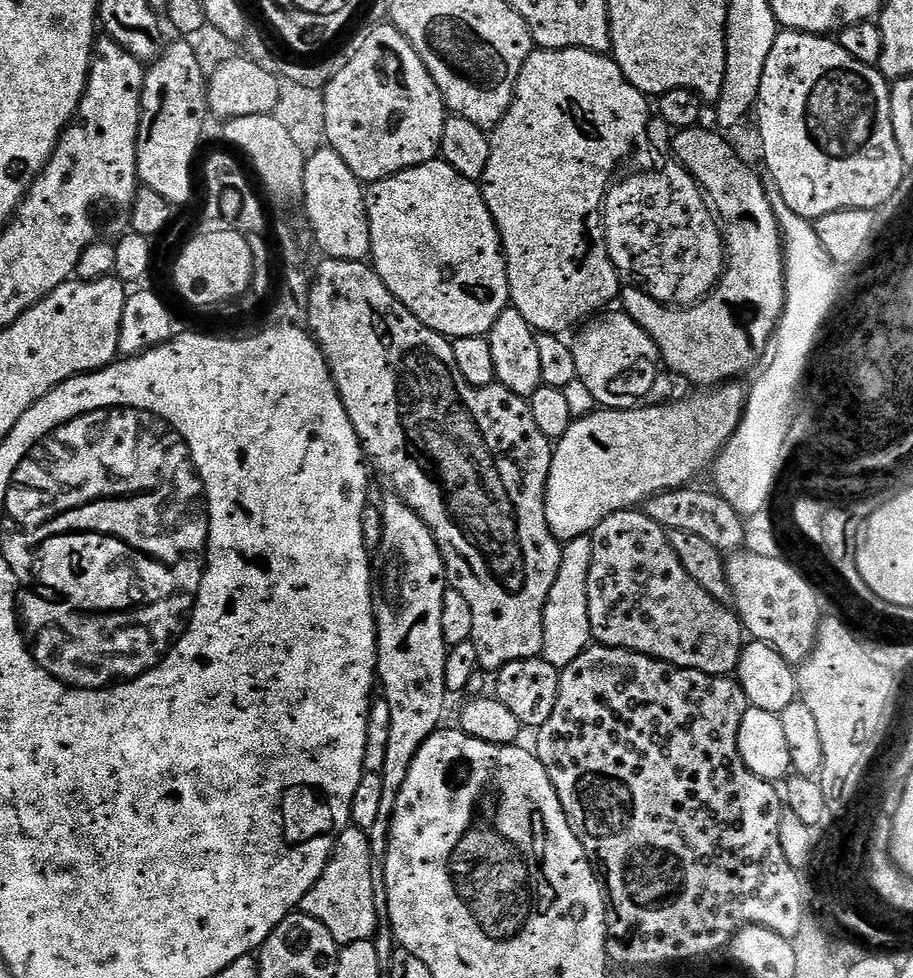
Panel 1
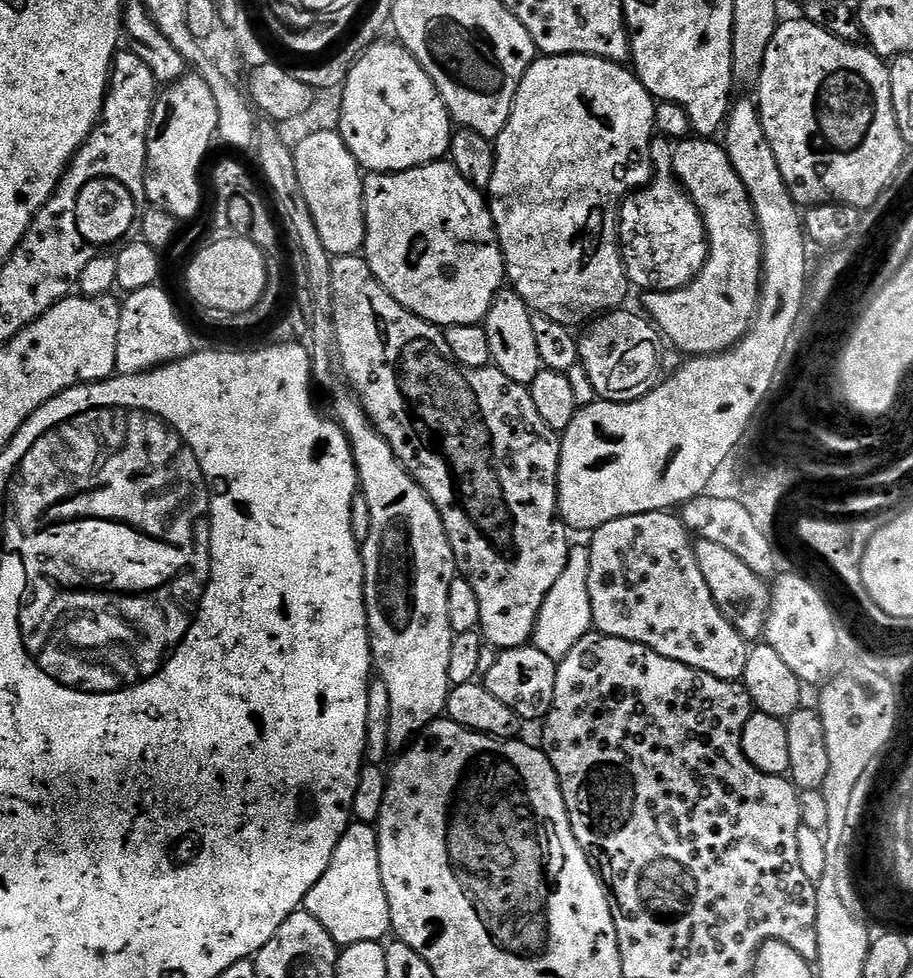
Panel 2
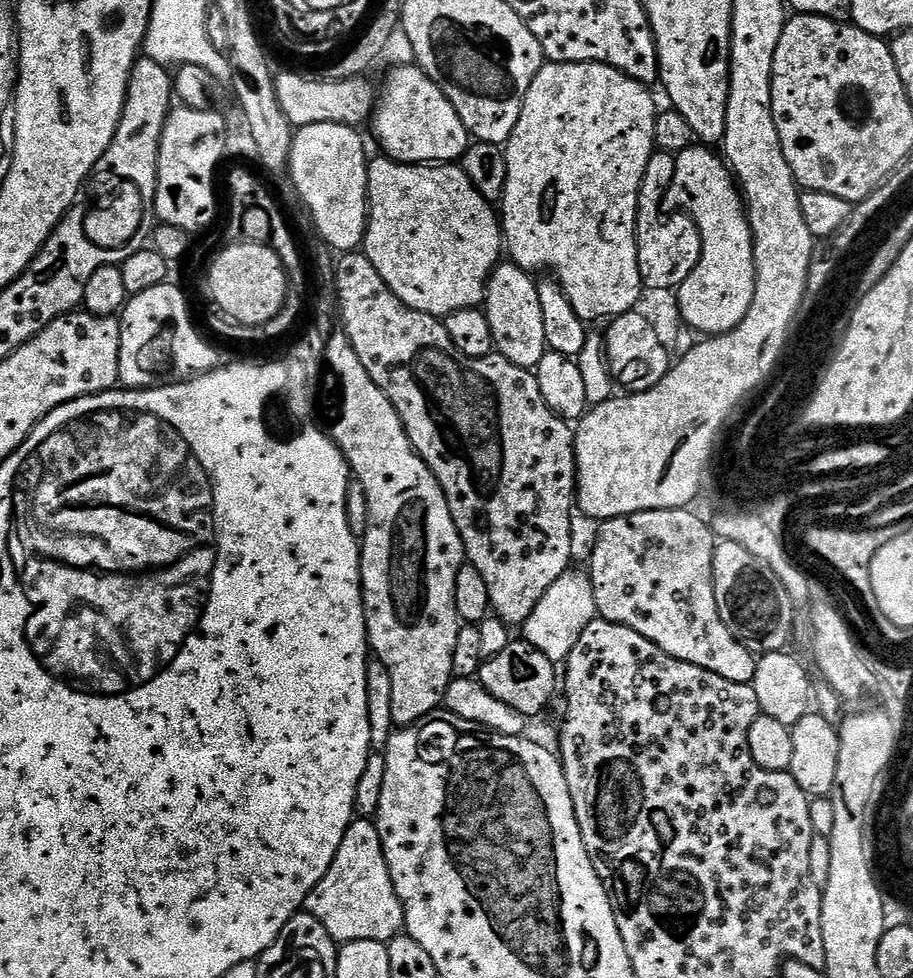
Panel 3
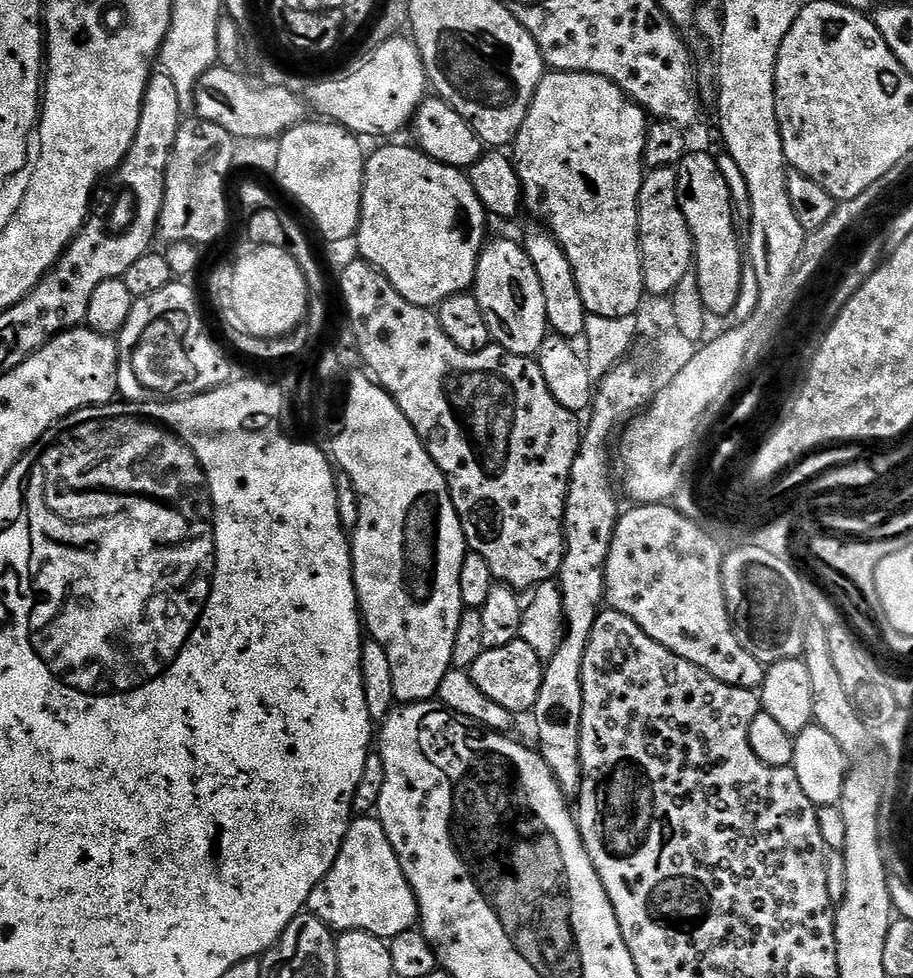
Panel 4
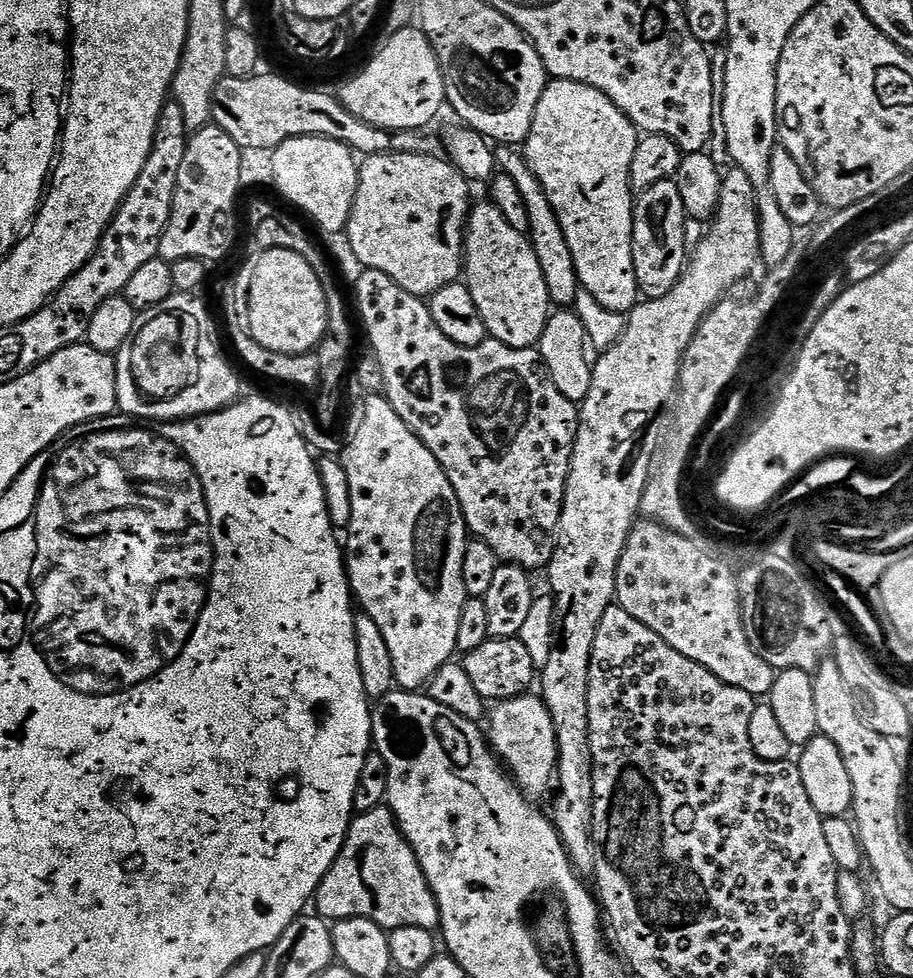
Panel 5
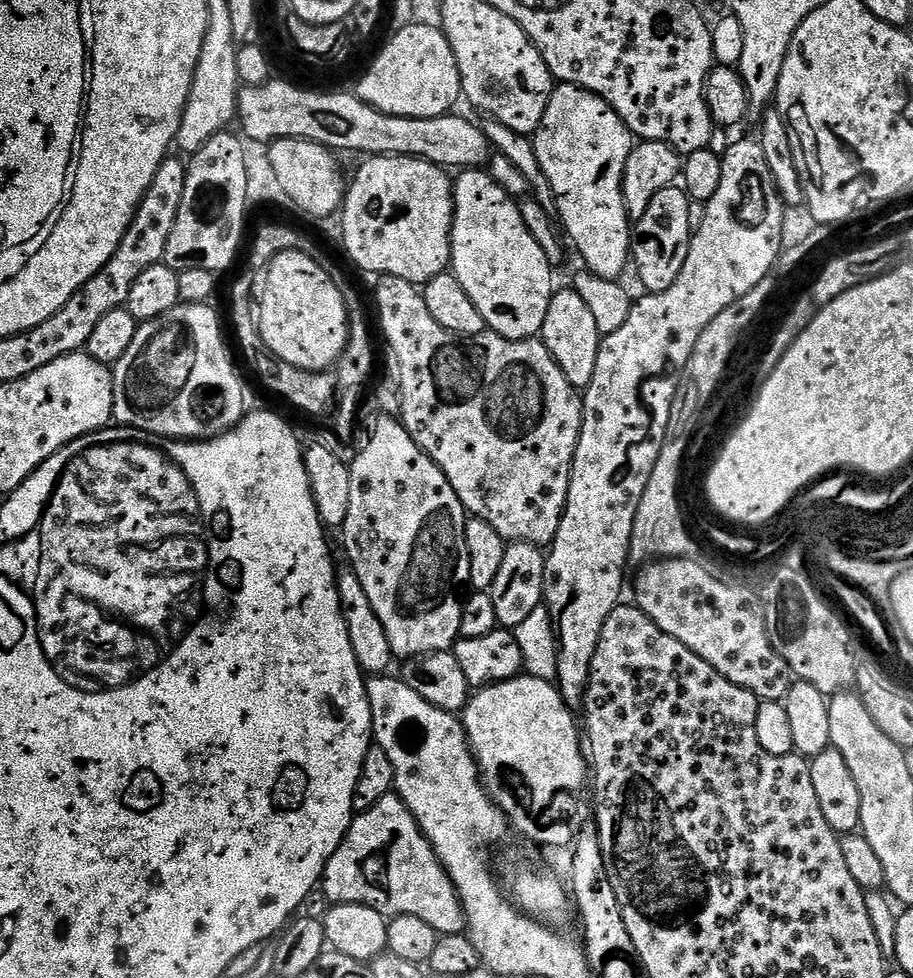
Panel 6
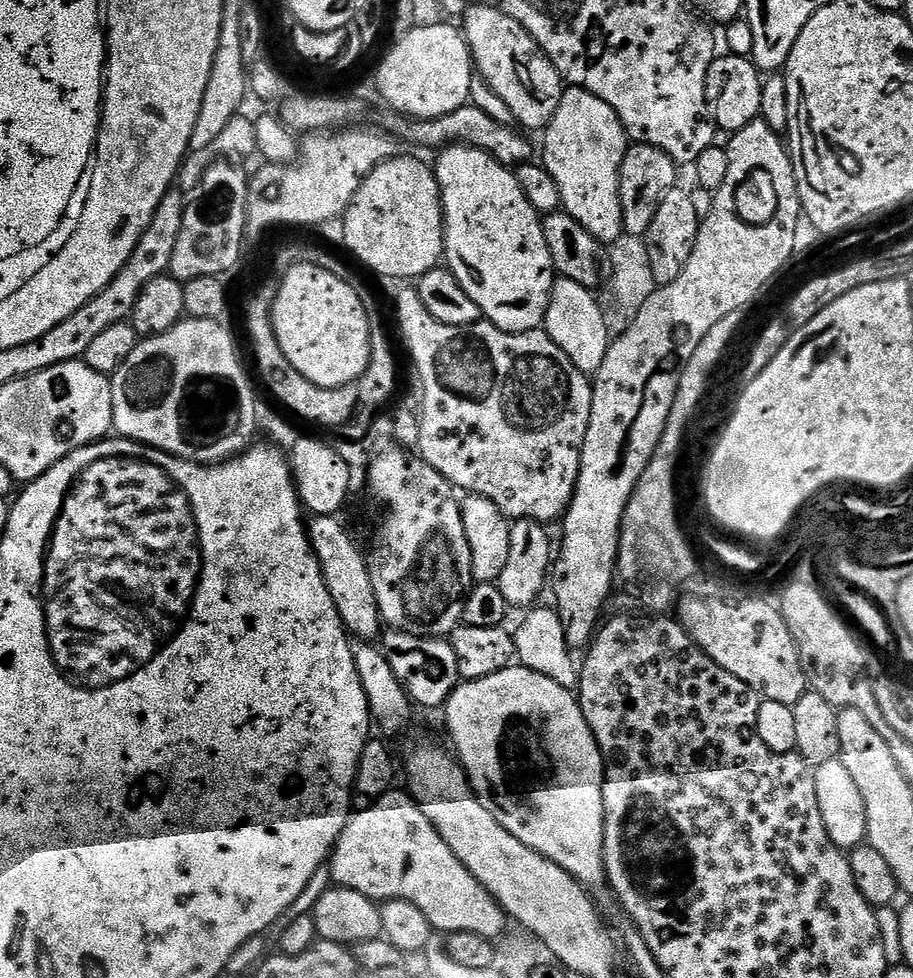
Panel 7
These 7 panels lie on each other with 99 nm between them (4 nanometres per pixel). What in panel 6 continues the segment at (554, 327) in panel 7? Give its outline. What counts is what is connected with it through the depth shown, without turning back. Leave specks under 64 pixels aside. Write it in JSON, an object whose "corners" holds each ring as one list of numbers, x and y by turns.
{"corners":[[571,287,553,291,552,301,546,310,546,322,542,326,540,336,544,341,546,350,562,366,562,374,570,382,570,386,585,389,590,386,590,378,594,378,594,366,598,362,598,350,602,339,598,325,590,314,590,307,582,302,582,298]]}

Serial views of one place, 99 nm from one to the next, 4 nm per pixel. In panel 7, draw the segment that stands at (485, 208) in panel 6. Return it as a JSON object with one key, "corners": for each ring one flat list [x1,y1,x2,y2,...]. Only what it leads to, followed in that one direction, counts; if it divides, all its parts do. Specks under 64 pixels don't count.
{"corners":[[453,144,443,149,437,156,440,157,437,158,436,164,434,163,434,171,436,181,440,187,440,201,444,207,443,259,446,261,448,271,454,274,454,278,458,278,458,286,462,286,462,290,466,290,466,294,470,294,470,298,480,308,481,317,487,323,498,326,503,332,537,331,543,325,544,315,548,313,548,303,550,302,550,294,554,283,554,269,550,258,550,250,546,246,541,213,537,212,536,207,530,202,530,198,526,198,522,186,518,186,515,171,509,165,497,162,493,156,486,154,481,148,472,148,468,144]]}

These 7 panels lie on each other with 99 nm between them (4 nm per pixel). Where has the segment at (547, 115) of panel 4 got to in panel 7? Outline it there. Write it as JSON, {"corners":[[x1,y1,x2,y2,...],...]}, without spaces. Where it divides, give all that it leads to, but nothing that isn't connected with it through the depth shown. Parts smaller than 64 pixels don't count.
{"corners":[[569,87,542,136,542,163,558,186,563,211,601,244,614,245,624,227,618,182,622,158,630,143,618,114,585,88]]}

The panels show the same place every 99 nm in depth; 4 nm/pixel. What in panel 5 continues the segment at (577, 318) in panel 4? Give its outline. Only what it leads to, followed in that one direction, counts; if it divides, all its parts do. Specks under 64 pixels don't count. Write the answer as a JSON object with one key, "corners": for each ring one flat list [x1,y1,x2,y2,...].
{"corners":[[500,146,495,153,499,171,507,174,522,193,528,219,526,235,532,241,534,254,538,254,538,266,542,266,542,278,546,278,548,299,557,309,567,309,574,304,581,286,578,270,574,270,574,254,570,254,570,242,566,242,562,222,558,222,558,214,554,214,554,206,550,206,550,198,546,198,546,190,542,190,542,182,538,182,534,170,530,170,523,151,516,146]]}

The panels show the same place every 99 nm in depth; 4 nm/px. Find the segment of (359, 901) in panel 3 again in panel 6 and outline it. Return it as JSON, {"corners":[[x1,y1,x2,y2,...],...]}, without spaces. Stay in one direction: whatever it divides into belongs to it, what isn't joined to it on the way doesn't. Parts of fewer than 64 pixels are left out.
{"corners":[[400,797,382,798,378,806,359,813,344,840,324,868,322,892,329,905,370,906,386,918,414,914,434,926,441,936,459,936,465,931,464,907,452,879,422,834,418,822]]}

